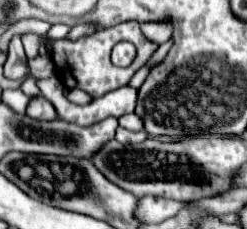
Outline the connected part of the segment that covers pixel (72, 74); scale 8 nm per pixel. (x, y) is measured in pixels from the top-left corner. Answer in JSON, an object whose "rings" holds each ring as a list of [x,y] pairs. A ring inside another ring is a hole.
{"rings":[[[127,21],[127,23],[119,23],[115,27],[109,27],[109,29],[101,29],[89,37],[77,39],[77,41],[65,41],[65,39],[55,41],[53,43],[53,61],[57,67],[57,77],[61,79],[61,83],[65,87],[79,87],[79,89],[87,91],[91,97],[101,97],[117,87],[127,85],[129,79],[147,63],[147,59],[153,55],[155,49],[157,49],[157,45],[147,41],[143,37],[143,33],[139,31],[139,23]],[[119,41],[131,41],[137,47],[137,57],[127,69],[115,67],[109,59],[113,45]]]}

